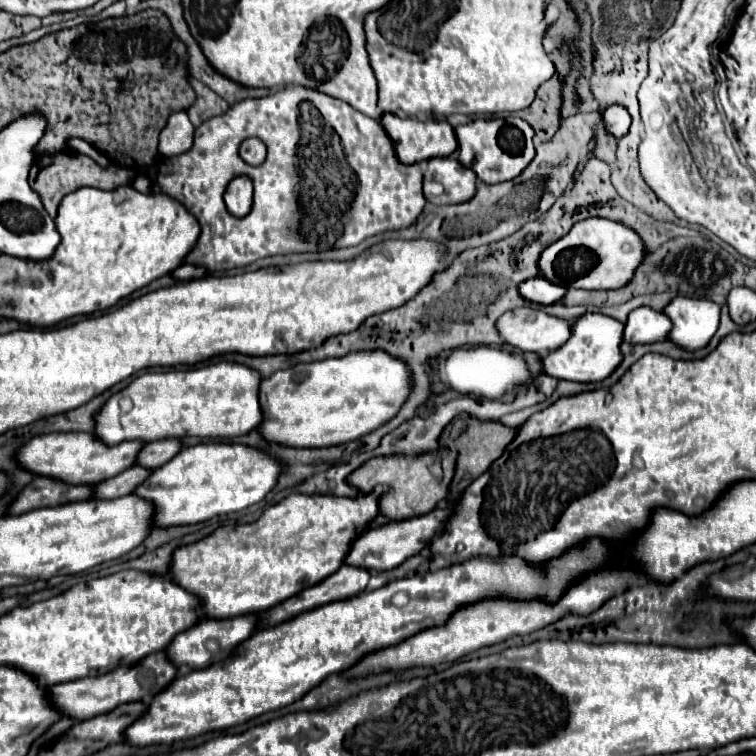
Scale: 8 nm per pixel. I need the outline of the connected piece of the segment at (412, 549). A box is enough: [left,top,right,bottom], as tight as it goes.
[345,504,451,572]

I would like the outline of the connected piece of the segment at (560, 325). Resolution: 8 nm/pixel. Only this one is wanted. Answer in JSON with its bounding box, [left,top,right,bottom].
[499,308,571,356]

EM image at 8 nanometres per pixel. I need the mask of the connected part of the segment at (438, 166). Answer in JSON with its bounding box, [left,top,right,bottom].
[423,156,477,206]

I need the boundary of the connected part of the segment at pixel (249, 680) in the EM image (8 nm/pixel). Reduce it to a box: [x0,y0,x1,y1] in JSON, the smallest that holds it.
[125,540,611,748]

